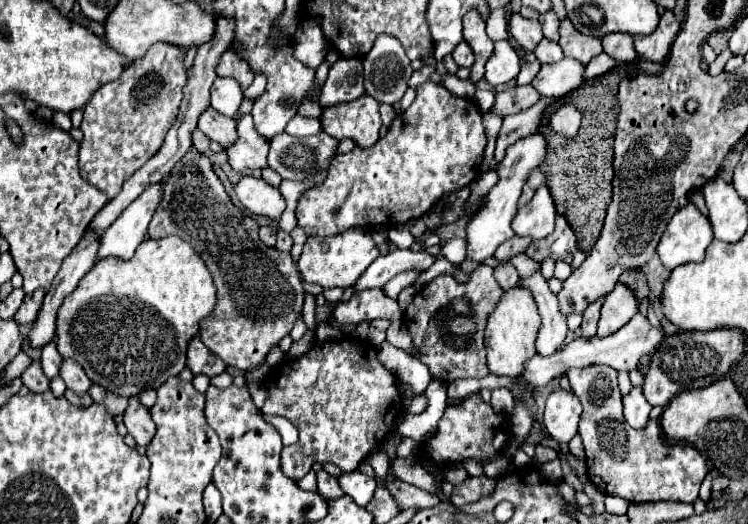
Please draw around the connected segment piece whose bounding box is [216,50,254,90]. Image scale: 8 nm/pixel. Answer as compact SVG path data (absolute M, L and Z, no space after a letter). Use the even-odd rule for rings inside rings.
M226 50L226 52L222 54L222 58L220 58L218 66L216 66L216 74L218 74L218 76L230 76L230 78L234 78L234 80L240 84L242 90L248 88L250 82L252 82L252 78L254 78L254 72L252 72L252 68L246 64L246 60L242 60L242 58L240 58L236 52L232 52L232 50Z

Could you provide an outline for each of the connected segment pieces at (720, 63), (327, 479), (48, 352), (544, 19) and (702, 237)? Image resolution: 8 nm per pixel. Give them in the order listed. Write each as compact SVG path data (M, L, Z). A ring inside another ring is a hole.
M724 50L710 66L708 66L708 72L712 74L712 76L718 76L722 70L724 70L724 64L728 62L732 58L732 54L730 54L730 50Z
M320 470L316 476L318 476L318 492L320 492L326 500L334 500L334 498L344 496L344 492L342 492L340 486L338 486L338 478L336 478L336 476L328 474L326 470Z
M48 342L44 348L42 348L42 358L40 358L40 364L42 364L42 370L44 374L52 380L56 376L60 376L60 364L62 364L62 358L56 350L56 342Z
M554 10L540 14L540 24L542 24L544 36L548 40L558 40L558 24L560 24L560 20L558 20L558 16L556 16Z
M688 204L672 216L656 252L662 264L674 270L686 262L704 260L704 252L712 238L712 224L708 224L708 218L694 204Z

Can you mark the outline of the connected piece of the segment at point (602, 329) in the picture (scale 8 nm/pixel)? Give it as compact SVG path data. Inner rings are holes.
M618 284L612 290L612 308L604 308L600 322L598 322L598 336L610 336L618 332L632 316L638 312L638 302L630 288Z

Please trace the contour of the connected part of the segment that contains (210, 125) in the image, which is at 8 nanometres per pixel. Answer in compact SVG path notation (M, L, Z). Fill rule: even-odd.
M208 108L202 112L202 116L198 120L198 130L202 130L206 136L210 136L214 142L218 142L222 148L230 146L236 140L234 118L222 116L214 108Z

